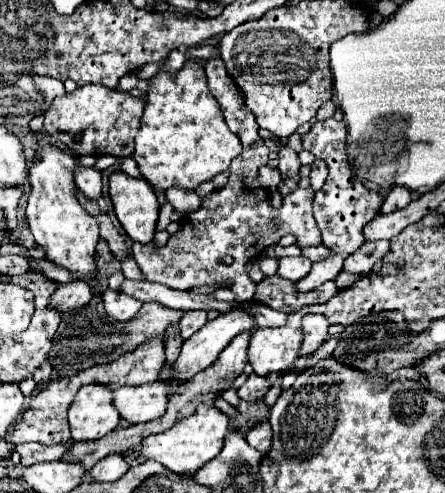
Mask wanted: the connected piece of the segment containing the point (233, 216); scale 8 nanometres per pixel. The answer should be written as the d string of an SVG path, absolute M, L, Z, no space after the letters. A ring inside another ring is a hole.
M218 52L206 62L204 68L208 76L208 88L212 96L220 102L224 120L228 128L240 138L244 150L230 164L230 178L226 188L220 188L214 194L210 194L206 202L202 202L200 210L188 214L180 222L180 230L174 236L170 236L166 246L154 248L152 242L132 244L132 256L138 262L138 268L142 270L144 278L150 282L158 282L158 284L170 286L170 288L182 288L182 290L228 282L230 290L236 294L236 300L246 302L246 300L252 300L254 288L256 288L256 284L248 278L244 270L244 264L248 258L254 258L262 250L276 244L288 232L300 240L300 248L318 246L322 242L320 230L316 228L316 220L312 216L314 192L310 188L296 190L284 196L284 202L278 210L270 206L268 192L262 190L260 184L256 182L258 168L264 166L268 160L268 148L258 136L260 126L256 124L254 114L246 106L242 106L236 94L232 92L232 78L228 76ZM224 256L232 256L234 264L224 266L222 264Z

